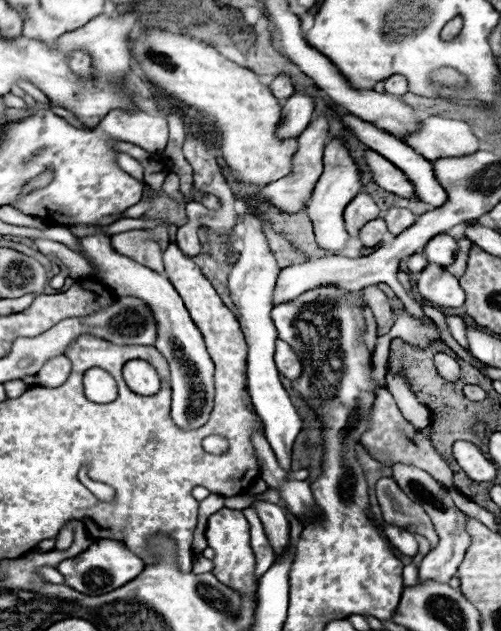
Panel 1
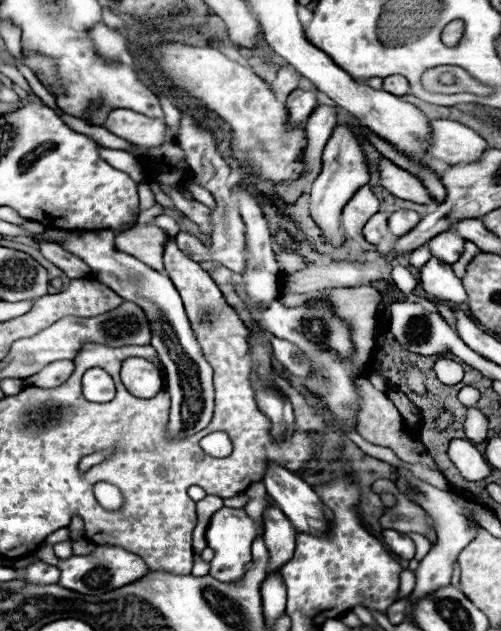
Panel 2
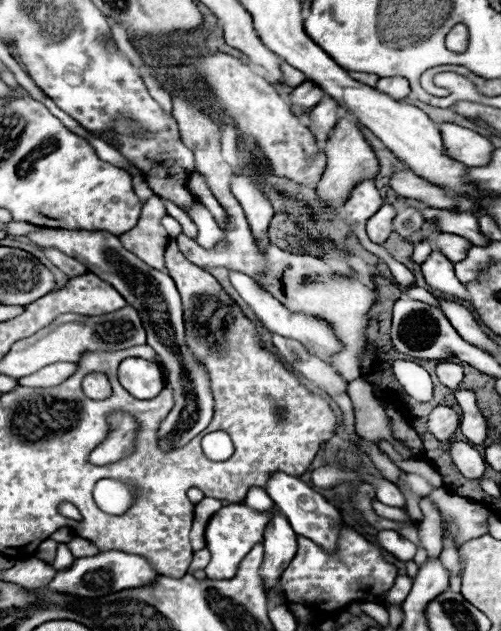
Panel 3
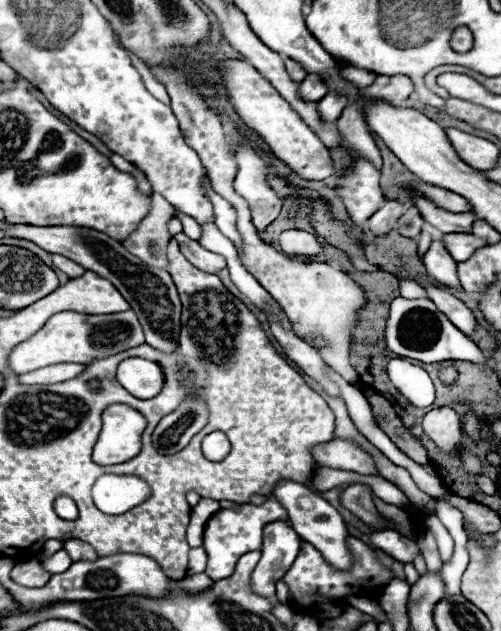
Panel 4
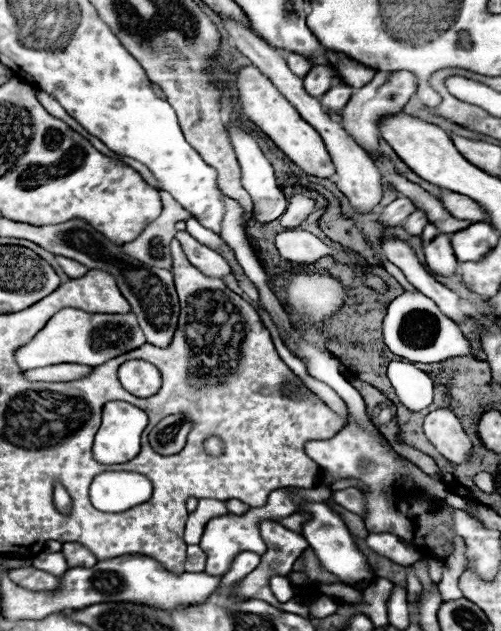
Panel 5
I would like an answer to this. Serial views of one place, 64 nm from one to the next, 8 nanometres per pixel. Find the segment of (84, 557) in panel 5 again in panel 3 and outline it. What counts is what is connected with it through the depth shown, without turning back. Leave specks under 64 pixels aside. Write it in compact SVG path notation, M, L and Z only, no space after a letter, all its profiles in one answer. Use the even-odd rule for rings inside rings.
M72 538L72 540L68 542L68 548L70 548L70 552L72 552L72 556L74 556L74 558L82 558L82 556L96 556L96 554L98 554L98 548L96 548L94 544L90 544L90 542L86 542L86 540L82 540L82 538Z

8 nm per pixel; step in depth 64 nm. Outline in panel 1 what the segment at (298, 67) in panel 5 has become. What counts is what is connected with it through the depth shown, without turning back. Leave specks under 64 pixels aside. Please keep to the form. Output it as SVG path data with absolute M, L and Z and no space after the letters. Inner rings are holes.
M280 74L280 76L276 76L276 78L270 82L270 90L272 90L272 94L274 94L278 100L286 100L288 96L294 94L294 84L292 84L290 76Z

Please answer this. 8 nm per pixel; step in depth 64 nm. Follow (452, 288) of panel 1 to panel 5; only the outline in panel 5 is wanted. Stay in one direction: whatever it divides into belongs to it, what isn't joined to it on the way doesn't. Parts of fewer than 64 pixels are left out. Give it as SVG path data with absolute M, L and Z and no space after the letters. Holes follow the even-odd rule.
M438 234L434 240L430 240L424 246L426 262L434 274L442 274L442 276L454 276L456 274L458 260L454 256L450 236L452 234Z

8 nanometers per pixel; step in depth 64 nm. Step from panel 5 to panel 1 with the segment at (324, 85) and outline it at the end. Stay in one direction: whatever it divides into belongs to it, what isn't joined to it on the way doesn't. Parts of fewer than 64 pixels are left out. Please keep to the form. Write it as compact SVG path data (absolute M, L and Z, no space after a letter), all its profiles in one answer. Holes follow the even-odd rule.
M294 92L282 106L282 122L278 126L278 136L300 136L300 132L310 124L314 112L314 100L306 92Z

